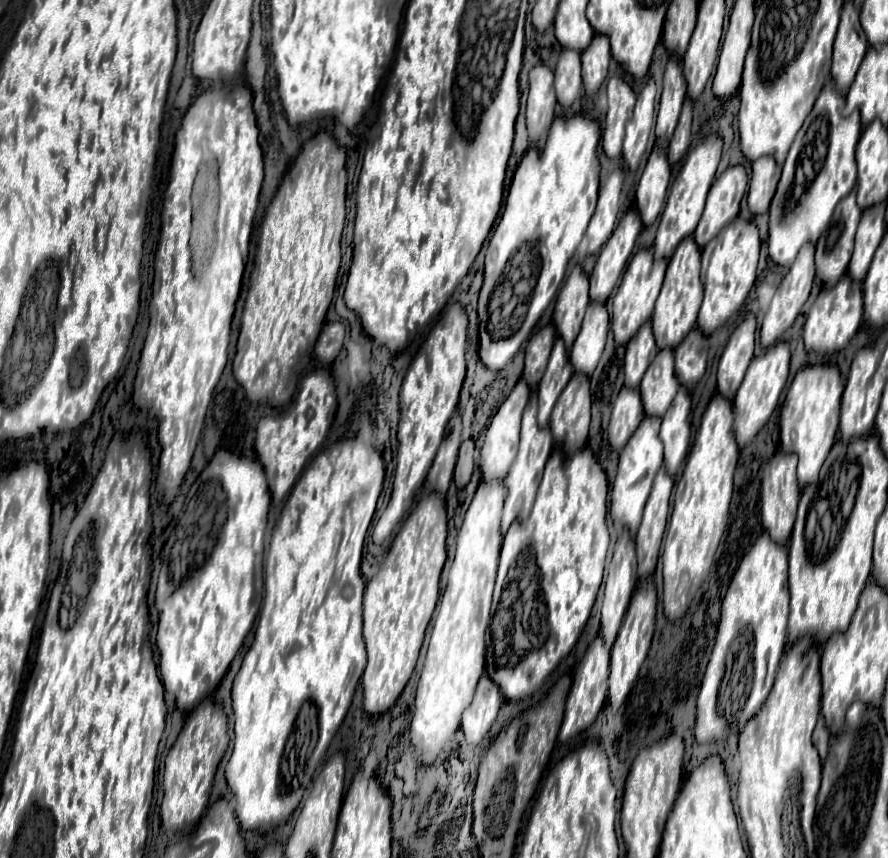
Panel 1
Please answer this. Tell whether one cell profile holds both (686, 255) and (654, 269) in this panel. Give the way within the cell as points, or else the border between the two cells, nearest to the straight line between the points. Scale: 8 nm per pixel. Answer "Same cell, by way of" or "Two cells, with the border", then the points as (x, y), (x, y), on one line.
Two cells, with the border (650, 320), (654, 310), (655, 302), (659, 297), (664, 282), (668, 259)

